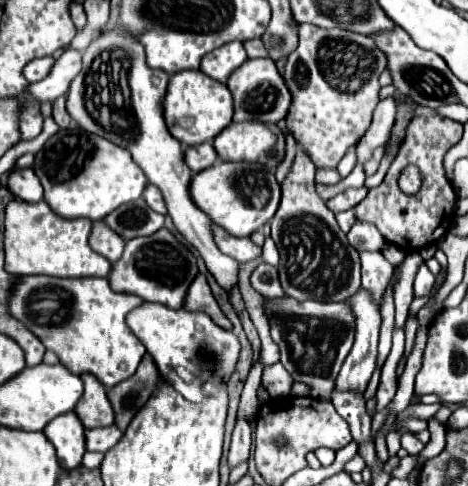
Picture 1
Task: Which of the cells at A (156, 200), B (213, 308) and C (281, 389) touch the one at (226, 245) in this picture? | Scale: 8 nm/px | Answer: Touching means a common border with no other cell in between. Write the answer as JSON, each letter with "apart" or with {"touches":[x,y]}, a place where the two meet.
{"A":"apart","B":"apart","C":"apart"}

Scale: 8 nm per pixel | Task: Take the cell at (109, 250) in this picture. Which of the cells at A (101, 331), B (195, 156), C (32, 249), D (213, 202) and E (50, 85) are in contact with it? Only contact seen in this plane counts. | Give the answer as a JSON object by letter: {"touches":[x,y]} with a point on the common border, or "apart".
{"A":"apart","B":"apart","C":{"touches":[93,249]},"D":"apart","E":"apart"}

